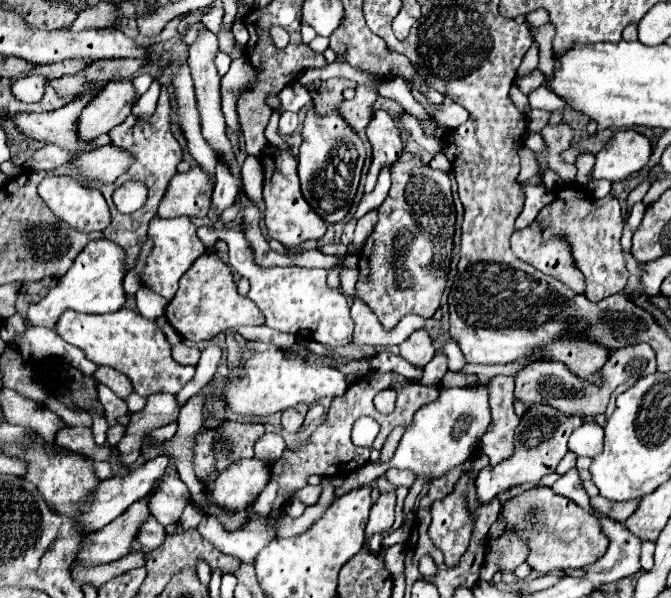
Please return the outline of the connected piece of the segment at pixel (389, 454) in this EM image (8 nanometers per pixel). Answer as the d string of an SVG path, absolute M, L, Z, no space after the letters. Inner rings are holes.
M396 427L396 429L388 435L388 439L386 439L386 443L384 443L382 451L380 451L382 455L380 455L380 459L378 459L378 461L374 461L374 465L388 463L388 461L394 457L394 451L396 451L396 447L398 447L398 441L400 441L402 433L404 433L404 429L402 429L402 427Z

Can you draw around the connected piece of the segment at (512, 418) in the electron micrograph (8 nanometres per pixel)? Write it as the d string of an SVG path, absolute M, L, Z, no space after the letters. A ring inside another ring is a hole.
M496 375L488 381L488 401L492 409L494 429L482 437L482 451L490 457L490 465L508 459L514 451L514 429L518 415L514 413L514 377Z

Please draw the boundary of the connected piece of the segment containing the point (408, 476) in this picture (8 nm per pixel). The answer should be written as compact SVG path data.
M390 467L384 475L386 475L388 483L392 483L394 487L400 487L400 485L410 487L414 483L414 479L416 479L416 477L412 477L412 473L408 473L404 469L396 469L396 467Z

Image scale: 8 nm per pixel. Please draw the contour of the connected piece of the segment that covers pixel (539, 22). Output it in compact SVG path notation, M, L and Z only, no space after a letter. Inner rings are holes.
M536 9L536 11L532 11L532 13L526 15L526 21L528 21L532 27L542 27L542 25L546 25L546 23L550 21L550 15L548 15L548 11L544 11L544 9Z

